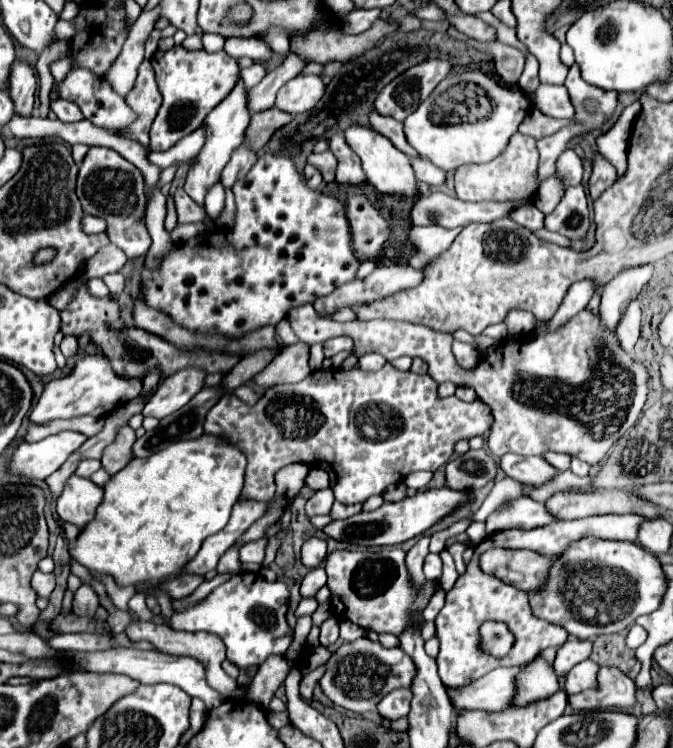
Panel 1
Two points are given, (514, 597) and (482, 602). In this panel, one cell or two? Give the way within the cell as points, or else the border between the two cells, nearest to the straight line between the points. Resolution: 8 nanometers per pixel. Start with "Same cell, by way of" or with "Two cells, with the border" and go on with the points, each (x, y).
Same cell, by way of (515, 602)

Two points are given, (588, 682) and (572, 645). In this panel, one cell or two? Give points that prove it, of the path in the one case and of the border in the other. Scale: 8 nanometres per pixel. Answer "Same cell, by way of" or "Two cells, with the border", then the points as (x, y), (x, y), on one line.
Two cells, with the border (565, 679), (568, 672), (576, 664), (591, 659)

